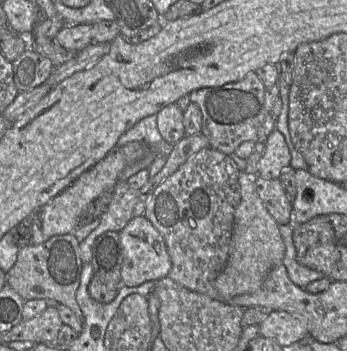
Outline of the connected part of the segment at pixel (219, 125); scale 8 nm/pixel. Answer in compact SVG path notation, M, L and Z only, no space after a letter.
M249 72L237 82L219 87L206 87L192 91L188 96L202 113L202 130L212 149L227 155L235 153L238 146L246 141L265 142L275 129L276 120L265 107L266 87L255 72Z

